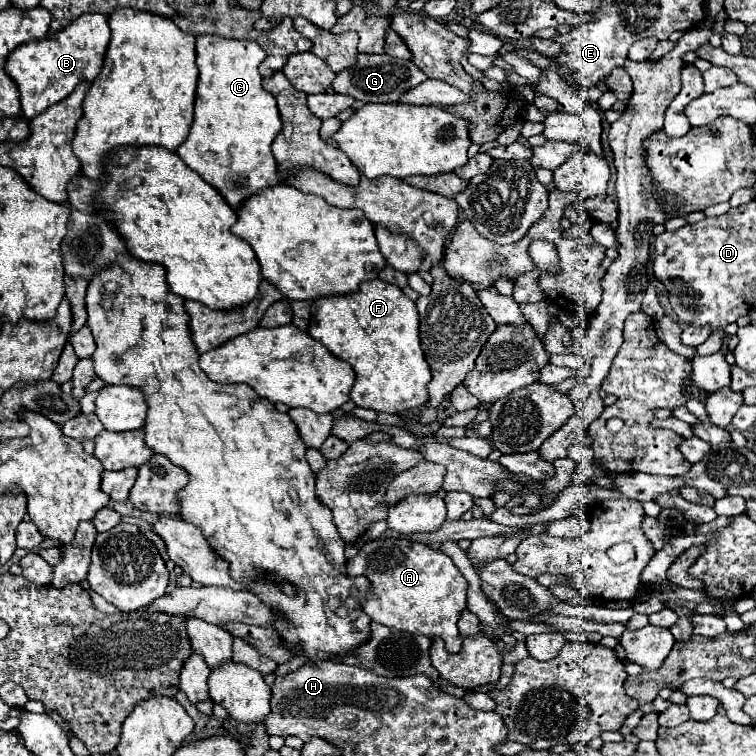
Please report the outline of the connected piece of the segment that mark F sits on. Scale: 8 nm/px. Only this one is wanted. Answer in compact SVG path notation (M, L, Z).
M375 278L363 282L353 294L319 296L313 300L307 332L331 354L351 364L357 380L349 396L357 406L399 414L421 408L429 400L427 382L431 370L419 342L419 314L415 302L401 288Z

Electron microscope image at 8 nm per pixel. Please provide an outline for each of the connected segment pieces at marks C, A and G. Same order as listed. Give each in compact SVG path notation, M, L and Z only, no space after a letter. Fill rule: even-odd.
M217 34L197 36L197 66L199 66L199 84L195 96L195 114L187 140L177 148L181 160L195 170L207 184L217 188L221 196L235 210L245 198L259 192L261 188L279 184L277 180L277 162L271 154L271 142L281 130L281 118L275 104L275 98L261 86L259 64L265 60L265 52L257 42L219 38Z
M385 538L385 540L375 540L365 544L363 550L353 560L347 562L347 570L351 576L363 574L371 582L371 590L365 596L361 608L373 622L409 634L423 634L429 638L439 636L443 638L445 648L449 652L461 650L461 632L457 628L457 622L461 612L467 608L467 580L463 578L463 574L457 570L457 566L451 562L451 558L445 552L403 538Z
M359 54L357 62L349 70L337 72L331 88L337 90L337 94L349 94L355 100L363 102L397 102L401 94L411 90L413 86L425 82L427 76L411 62L411 60L399 60L391 58L387 54Z

